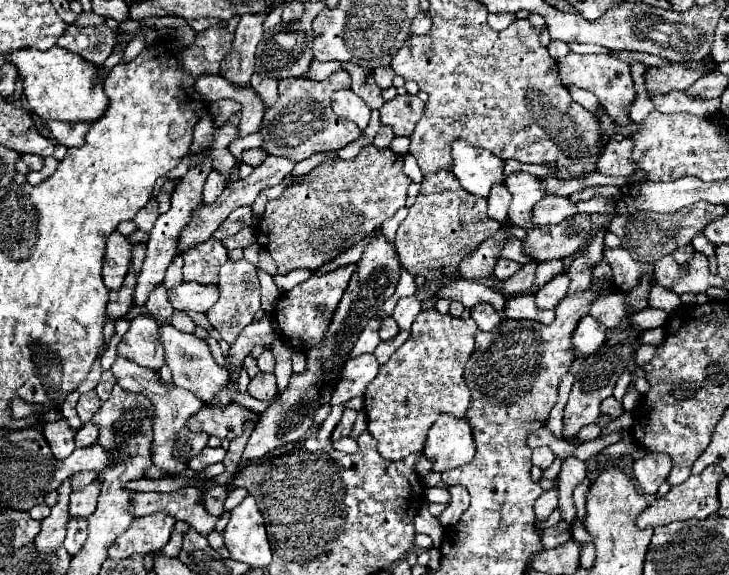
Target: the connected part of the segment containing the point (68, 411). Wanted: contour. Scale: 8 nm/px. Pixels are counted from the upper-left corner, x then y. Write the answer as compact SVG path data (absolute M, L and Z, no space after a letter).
M78 391L68 393L68 397L64 399L64 403L62 403L62 407L60 407L62 415L70 421L70 425L72 425L74 429L80 429L80 427L82 427L82 423L78 421L78 415L76 415L76 401L78 401L78 397L80 397Z

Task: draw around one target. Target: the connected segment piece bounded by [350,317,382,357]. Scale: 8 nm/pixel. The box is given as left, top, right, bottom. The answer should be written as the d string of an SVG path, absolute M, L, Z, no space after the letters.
M372 317L372 319L368 321L368 325L366 325L366 329L362 331L358 343L354 345L350 357L360 357L360 355L364 355L364 353L374 353L374 349L376 349L378 343L380 343L380 337L378 337L378 327L380 327L380 323L382 323L382 319L378 319L378 317Z

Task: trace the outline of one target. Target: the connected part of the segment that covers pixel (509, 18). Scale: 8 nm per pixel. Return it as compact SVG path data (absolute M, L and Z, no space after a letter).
M492 13L492 15L488 15L488 23L490 23L490 27L492 29L506 29L512 21L516 19L516 15L514 13Z

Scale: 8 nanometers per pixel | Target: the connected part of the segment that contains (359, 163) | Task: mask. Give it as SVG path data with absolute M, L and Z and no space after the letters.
M374 145L364 147L354 159L326 159L318 163L304 179L294 181L282 191L274 201L266 203L264 217L254 227L256 243L272 255L278 265L278 273L286 275L296 269L316 269L340 253L348 251L352 245L362 241L372 231L380 229L384 219L392 217L406 201L406 189L412 179L402 171L404 157L396 155L392 149L376 149Z

